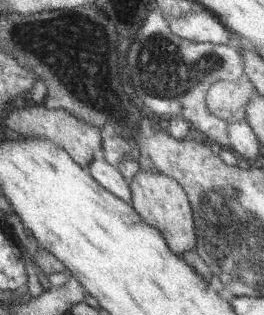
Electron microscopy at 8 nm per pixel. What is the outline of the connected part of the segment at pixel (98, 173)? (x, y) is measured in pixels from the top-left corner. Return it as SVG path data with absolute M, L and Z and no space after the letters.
M94 159L90 161L87 168L90 175L102 186L104 189L110 191L123 199L125 202L132 201L132 192L129 186L129 181L124 178L120 170L113 167L104 159Z

